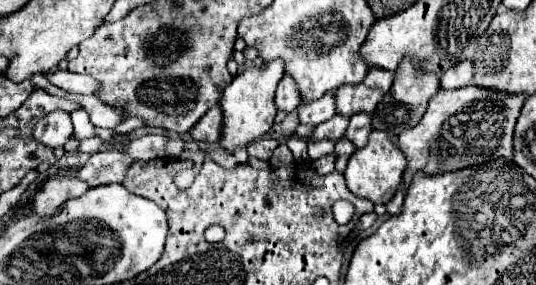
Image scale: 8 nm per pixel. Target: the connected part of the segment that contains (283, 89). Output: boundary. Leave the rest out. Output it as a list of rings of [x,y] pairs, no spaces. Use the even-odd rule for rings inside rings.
[[[284,75],[282,81],[278,83],[278,89],[276,89],[276,107],[280,111],[290,113],[300,103],[302,103],[302,95],[300,95],[298,83],[290,75]]]

